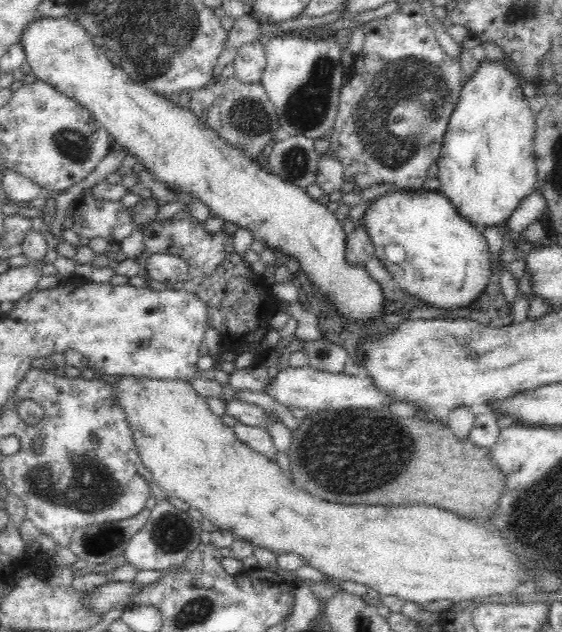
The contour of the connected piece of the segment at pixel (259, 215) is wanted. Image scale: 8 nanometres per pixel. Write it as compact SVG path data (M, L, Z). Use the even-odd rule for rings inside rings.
M41 16L24 29L19 42L37 80L52 85L87 108L109 132L110 139L116 140L118 146L128 148L130 154L138 156L144 168L149 168L161 183L170 183L182 189L185 195L195 194L208 206L212 215L224 221L236 222L239 227L247 227L253 232L253 238L268 243L278 253L300 259L301 269L345 317L366 321L378 320L382 316L382 288L378 282L370 279L364 266L344 263L346 235L334 213L326 209L325 202L318 203L306 194L305 188L271 174L258 160L250 160L239 148L226 144L213 130L199 122L192 112L177 104L175 99L169 101L169 98L162 98L153 90L130 80L120 66L108 61L104 48L95 46L92 37L76 19Z

